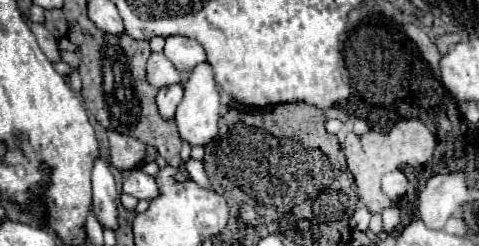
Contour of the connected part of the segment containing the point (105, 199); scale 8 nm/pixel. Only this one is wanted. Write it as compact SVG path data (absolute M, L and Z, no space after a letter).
M96 159L92 169L92 193L94 193L94 215L104 229L118 229L118 191L108 165Z

